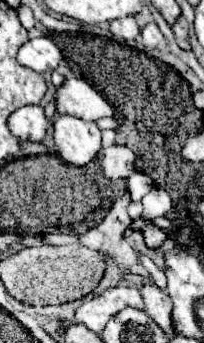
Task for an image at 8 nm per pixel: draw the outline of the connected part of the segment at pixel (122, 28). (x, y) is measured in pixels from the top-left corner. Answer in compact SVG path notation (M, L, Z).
M126 16L126 18L118 18L118 20L112 20L110 22L110 32L124 40L124 42L130 42L130 40L138 40L140 38L140 28L134 20L134 16Z

